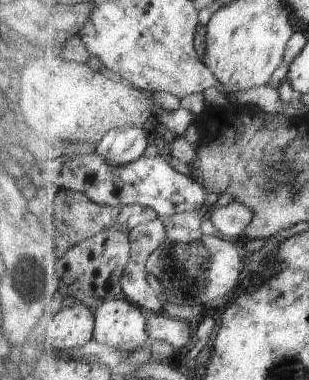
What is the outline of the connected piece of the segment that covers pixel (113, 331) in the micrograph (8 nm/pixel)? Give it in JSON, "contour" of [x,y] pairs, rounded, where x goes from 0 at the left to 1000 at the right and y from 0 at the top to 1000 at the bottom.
{"contour":[[[401,779],[333,797],[314,818],[304,821],[304,892],[337,908],[359,908],[379,918],[411,918],[411,924],[443,924],[472,913],[489,897],[479,871],[479,839],[469,839],[463,818],[414,792]]]}

